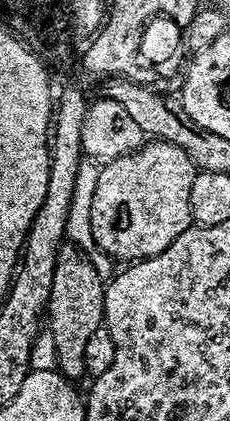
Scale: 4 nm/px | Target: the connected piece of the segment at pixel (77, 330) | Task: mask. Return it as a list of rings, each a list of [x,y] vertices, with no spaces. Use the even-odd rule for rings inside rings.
[[[64,242],[59,247],[56,266],[53,270],[53,290],[47,299],[45,324],[53,338],[55,347],[55,362],[58,371],[68,380],[78,381],[79,375],[84,375],[83,359],[85,345],[93,330],[104,327],[103,322],[103,289],[104,277],[99,277],[95,264],[86,256],[84,249],[74,242]]]

